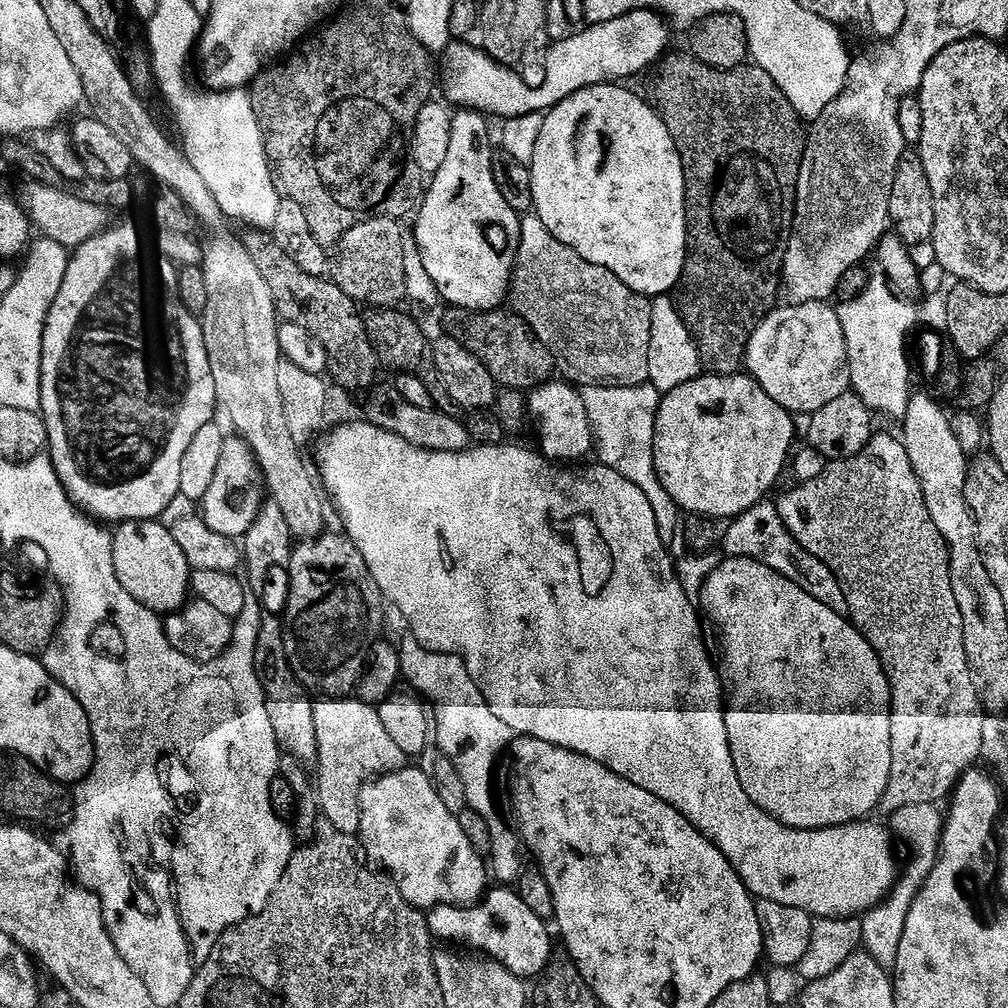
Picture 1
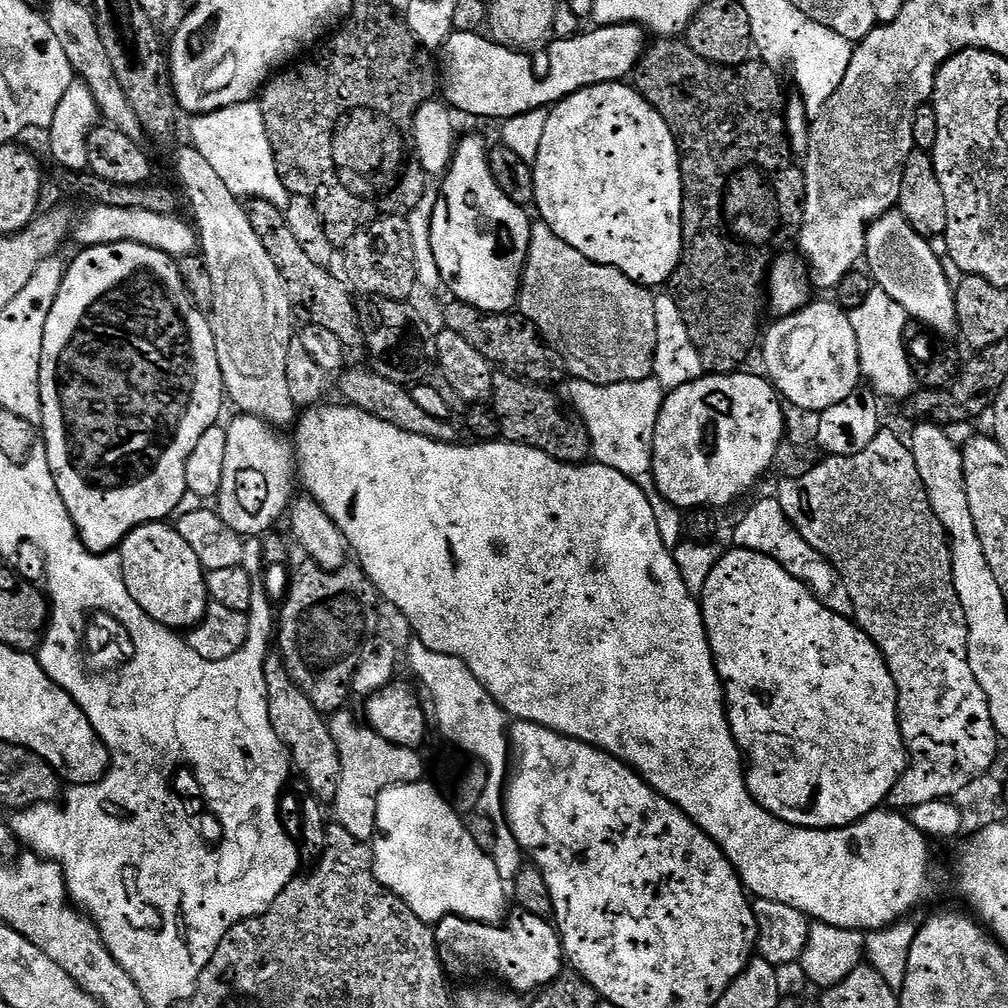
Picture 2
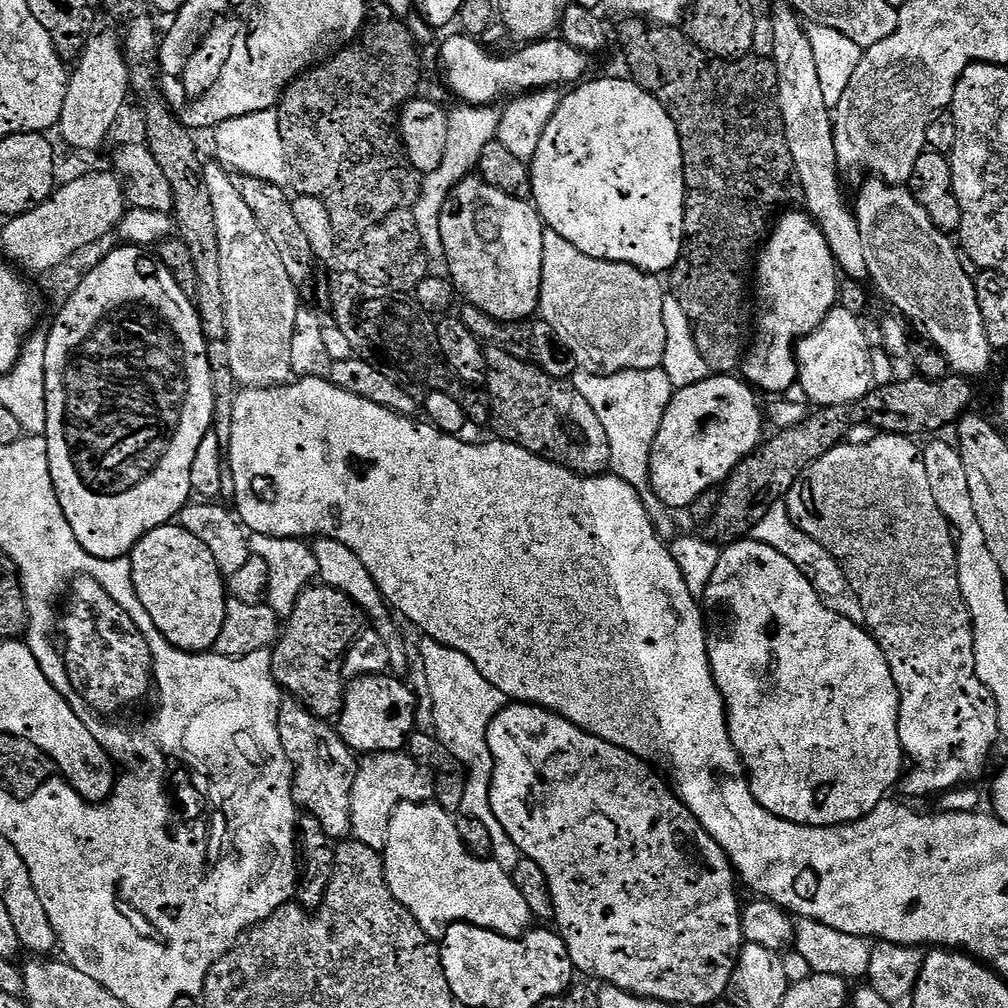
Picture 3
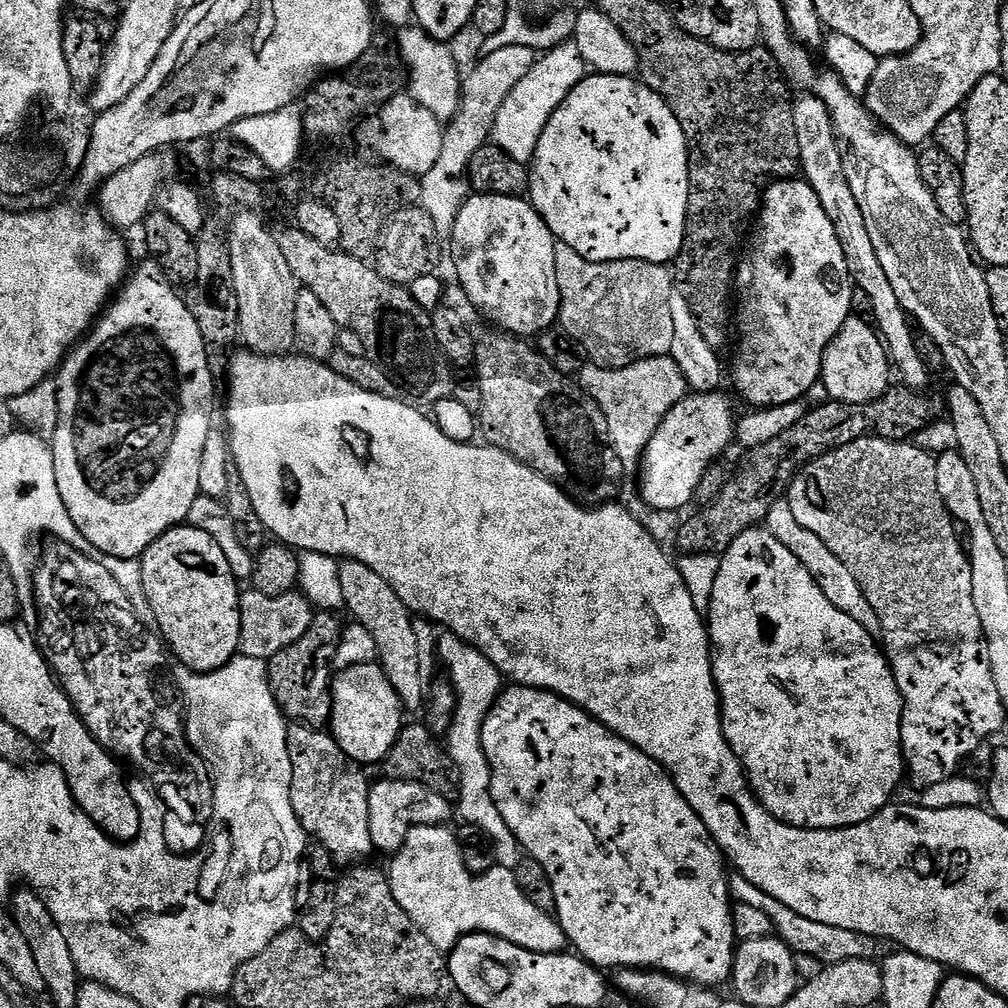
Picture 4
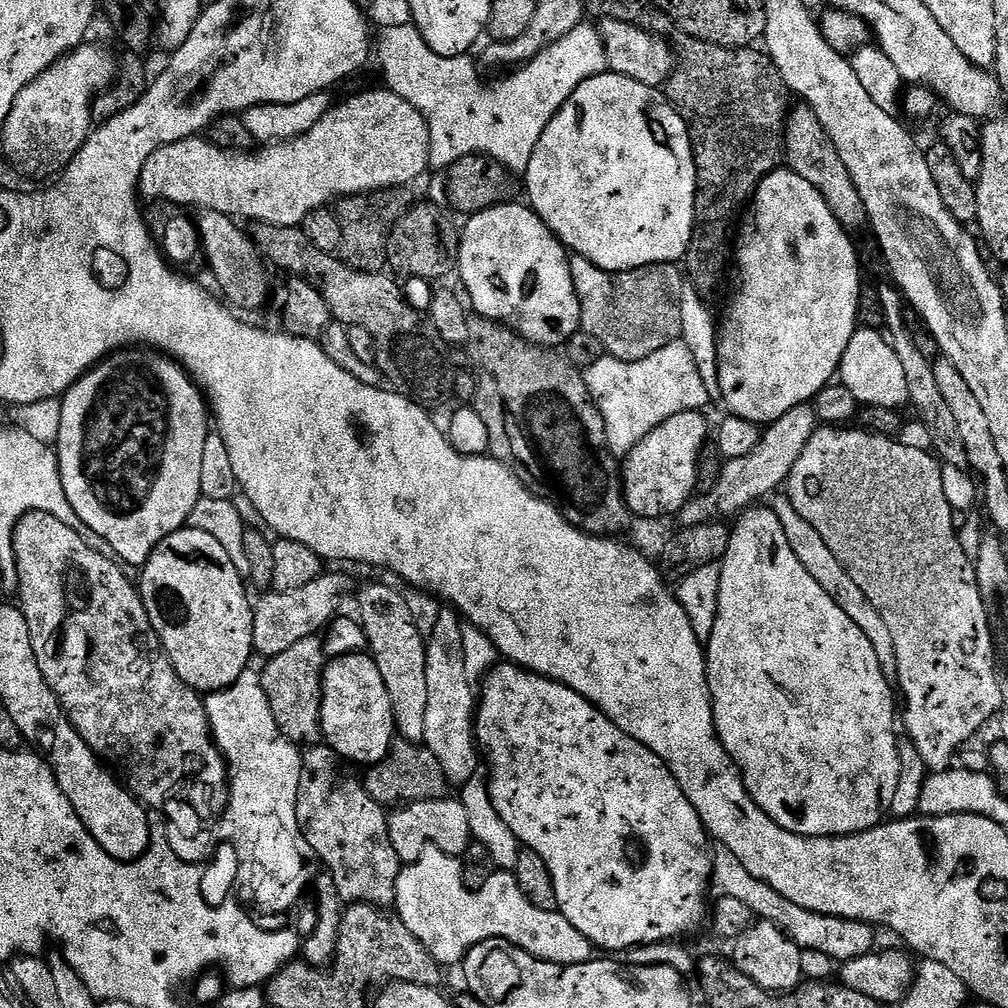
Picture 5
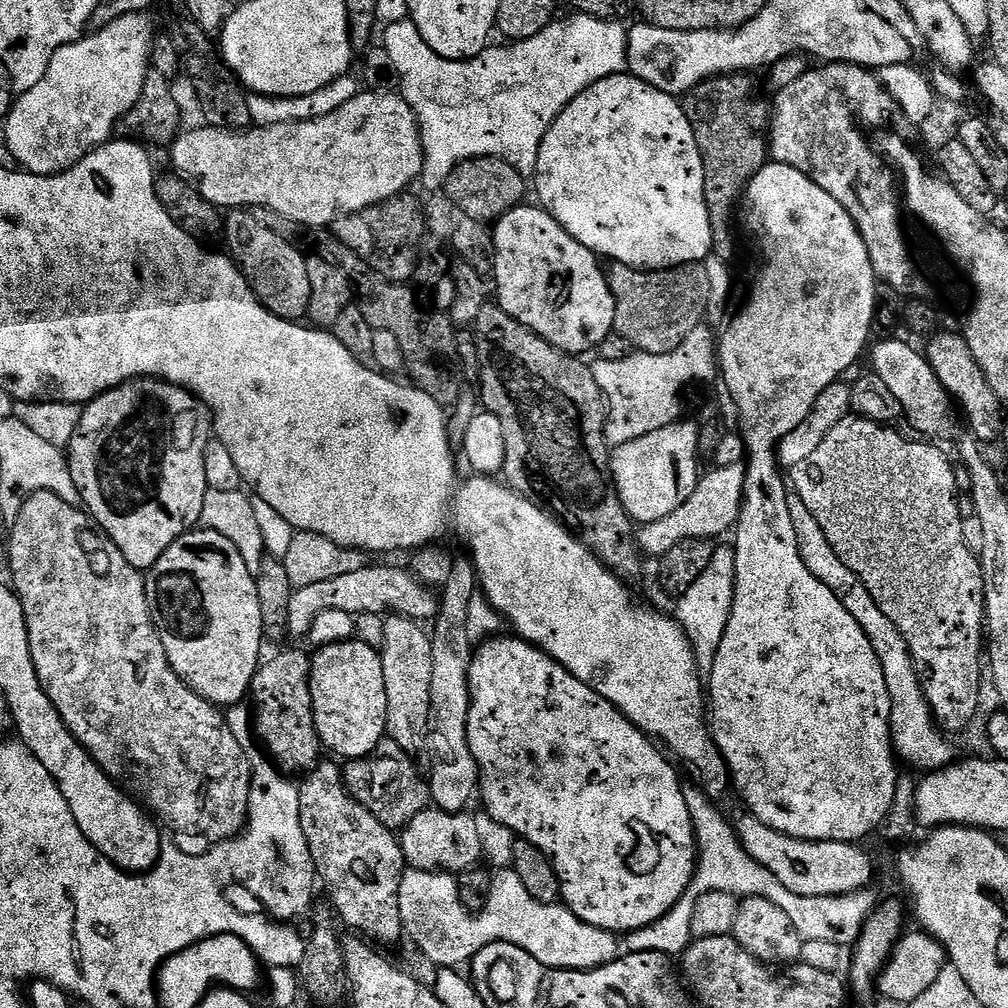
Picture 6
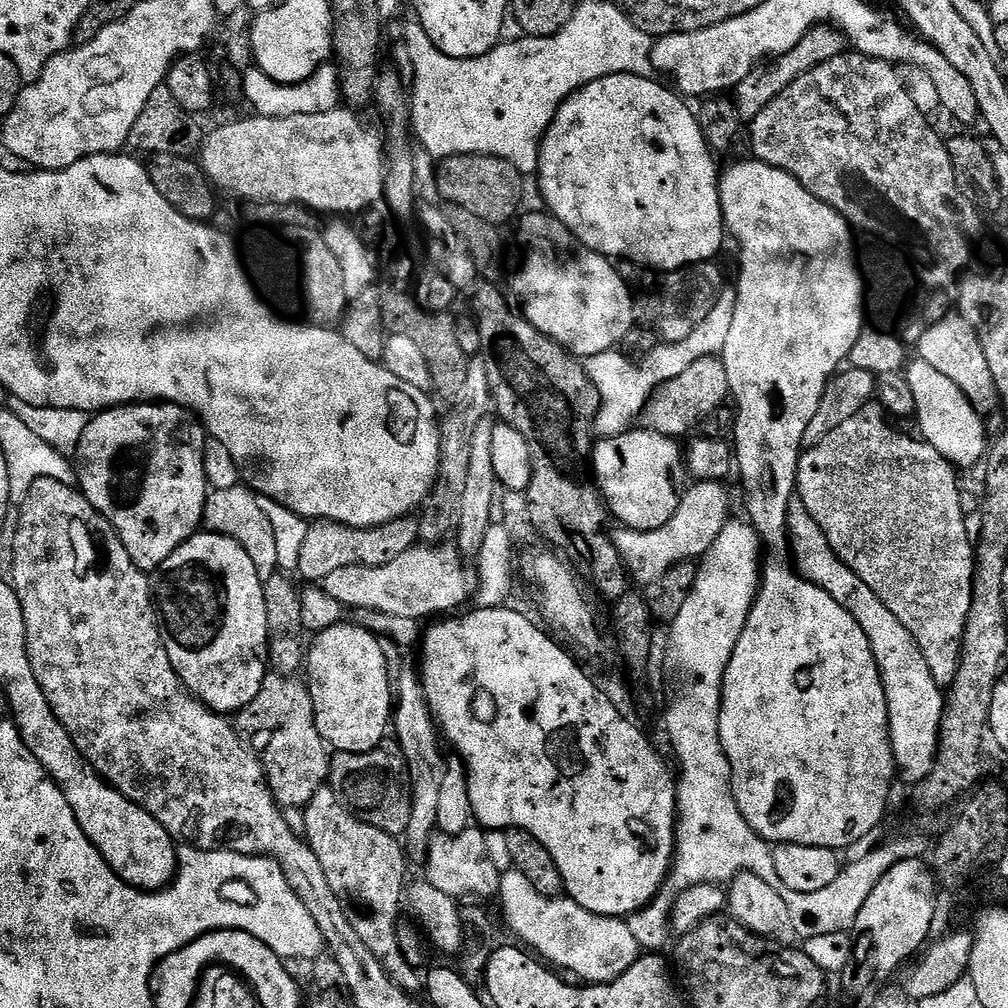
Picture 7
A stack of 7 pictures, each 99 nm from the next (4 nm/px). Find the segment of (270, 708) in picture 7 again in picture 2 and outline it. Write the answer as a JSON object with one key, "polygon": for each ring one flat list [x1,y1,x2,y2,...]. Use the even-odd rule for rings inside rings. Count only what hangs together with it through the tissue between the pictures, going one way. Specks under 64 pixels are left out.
{"polygon":[[304,562,304,565,297,570,292,576,292,585,288,588,288,597,284,600,284,609,279,609,278,612,278,644,280,640,280,648,278,648,278,655,284,659,284,665,288,671,288,677,297,684,297,686,304,691,306,698,310,698,310,702,320,711,321,714,335,714,345,707,344,704,350,700,350,693,352,690,352,679,354,678,354,670,358,666,358,658,362,646,366,643,369,636,377,631,376,623,380,620,380,604,382,605,382,597,377,592,374,585,370,582,370,578,364,573,364,569,360,567,359,563,349,562,344,567,328,572,325,568,320,568,317,564,311,562]]}

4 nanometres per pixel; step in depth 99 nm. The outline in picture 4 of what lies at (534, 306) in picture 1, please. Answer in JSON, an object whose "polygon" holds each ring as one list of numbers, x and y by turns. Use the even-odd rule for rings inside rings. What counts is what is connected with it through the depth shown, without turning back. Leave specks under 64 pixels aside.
{"polygon":[[557,243,554,262,560,291,559,327,564,335,578,342,584,355,597,368,625,368,636,360,667,356,674,341,674,321,670,314,668,278,660,268,637,260,611,260,594,264,582,258,578,250]]}

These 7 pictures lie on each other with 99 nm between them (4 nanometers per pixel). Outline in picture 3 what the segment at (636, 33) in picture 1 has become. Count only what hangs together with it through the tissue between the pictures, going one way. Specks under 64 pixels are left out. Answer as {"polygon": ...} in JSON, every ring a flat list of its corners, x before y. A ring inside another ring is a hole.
{"polygon":[[467,34,452,36,440,48,444,80,465,105,495,105,507,92,523,94,541,88,559,89,560,84,575,86,589,75,589,53,570,46,562,38,549,38,525,43,509,56,495,56,479,39]]}

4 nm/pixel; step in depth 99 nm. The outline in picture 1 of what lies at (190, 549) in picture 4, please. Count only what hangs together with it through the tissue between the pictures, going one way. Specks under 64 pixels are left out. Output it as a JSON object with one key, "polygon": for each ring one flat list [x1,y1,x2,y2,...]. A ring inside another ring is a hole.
{"polygon":[[159,519,125,520,115,530,113,564,118,582,152,614,167,614,184,607,190,596,190,569,186,556,174,542,171,527]]}

